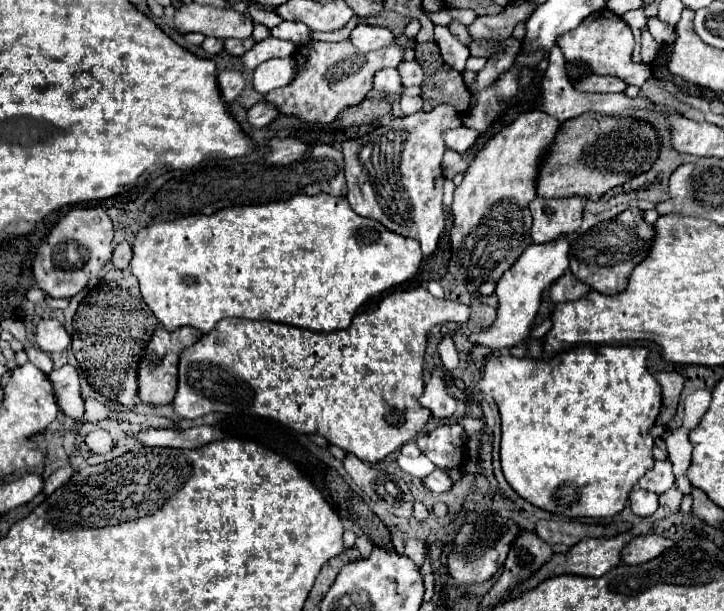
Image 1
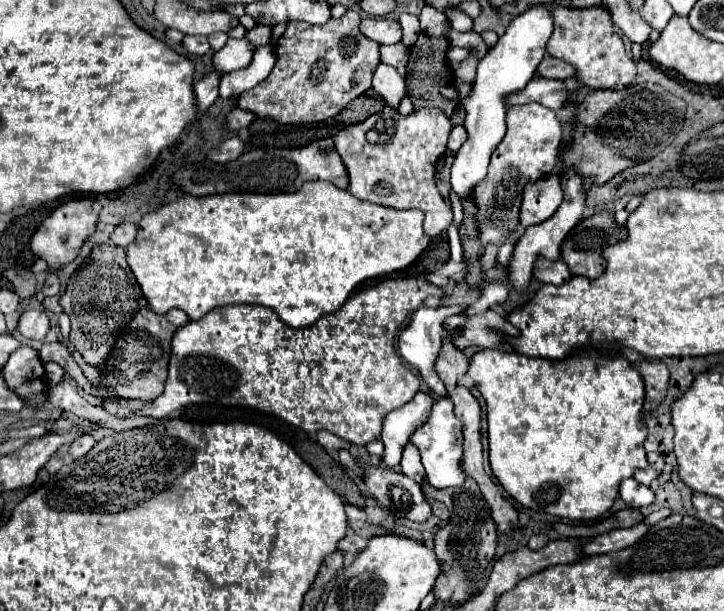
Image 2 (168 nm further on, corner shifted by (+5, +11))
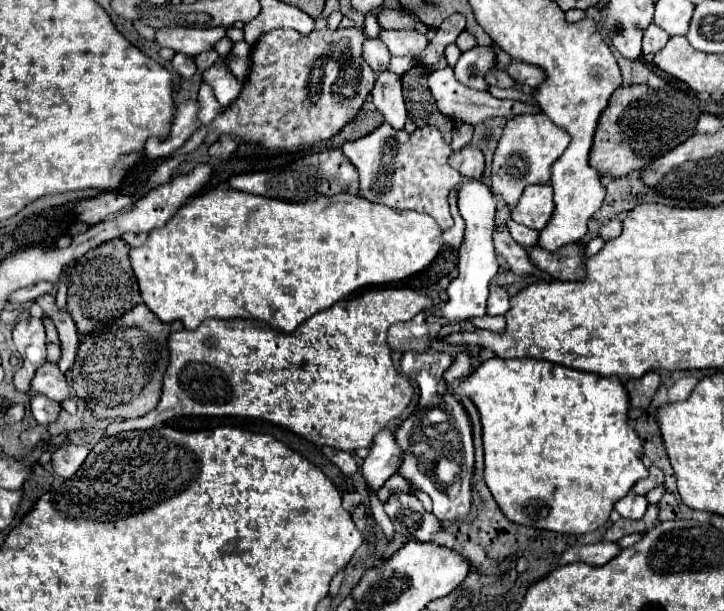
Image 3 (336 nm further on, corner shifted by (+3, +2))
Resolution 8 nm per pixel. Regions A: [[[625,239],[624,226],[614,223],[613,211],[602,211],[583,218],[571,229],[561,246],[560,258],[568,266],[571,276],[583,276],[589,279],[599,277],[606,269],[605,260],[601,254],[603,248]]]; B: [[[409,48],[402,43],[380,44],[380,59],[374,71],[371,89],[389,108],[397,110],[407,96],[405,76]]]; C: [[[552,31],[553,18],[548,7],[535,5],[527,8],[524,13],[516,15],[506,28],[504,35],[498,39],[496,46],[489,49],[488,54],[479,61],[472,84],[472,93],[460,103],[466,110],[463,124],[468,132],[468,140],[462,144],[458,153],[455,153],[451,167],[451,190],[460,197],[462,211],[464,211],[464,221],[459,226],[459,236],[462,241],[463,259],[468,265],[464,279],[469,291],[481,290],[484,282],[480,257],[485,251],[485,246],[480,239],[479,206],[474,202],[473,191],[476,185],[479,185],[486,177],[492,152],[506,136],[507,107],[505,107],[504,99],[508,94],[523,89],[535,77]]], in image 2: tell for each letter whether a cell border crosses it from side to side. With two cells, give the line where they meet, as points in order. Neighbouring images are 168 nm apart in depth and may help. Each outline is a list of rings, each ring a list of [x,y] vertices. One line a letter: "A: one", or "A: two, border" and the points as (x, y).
A: one
B: two, border (379, 62), (392, 64), (403, 75)
C: one

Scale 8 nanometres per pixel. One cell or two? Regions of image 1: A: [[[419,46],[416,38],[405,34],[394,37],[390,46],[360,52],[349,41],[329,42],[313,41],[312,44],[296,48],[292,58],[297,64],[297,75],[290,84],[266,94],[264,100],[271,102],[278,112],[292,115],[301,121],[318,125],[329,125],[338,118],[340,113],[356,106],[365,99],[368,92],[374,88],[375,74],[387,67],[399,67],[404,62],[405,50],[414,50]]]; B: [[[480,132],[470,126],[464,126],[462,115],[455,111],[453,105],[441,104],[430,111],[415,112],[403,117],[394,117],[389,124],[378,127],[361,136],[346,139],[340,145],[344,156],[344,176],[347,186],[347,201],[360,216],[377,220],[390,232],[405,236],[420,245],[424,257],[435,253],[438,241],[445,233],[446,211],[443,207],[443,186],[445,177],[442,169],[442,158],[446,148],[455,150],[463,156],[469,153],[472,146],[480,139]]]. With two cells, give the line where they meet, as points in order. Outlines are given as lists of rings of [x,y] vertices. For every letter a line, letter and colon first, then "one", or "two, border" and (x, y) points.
A: one
B: two, border (462, 124), (447, 128), (441, 134), (441, 139), (446, 147)

